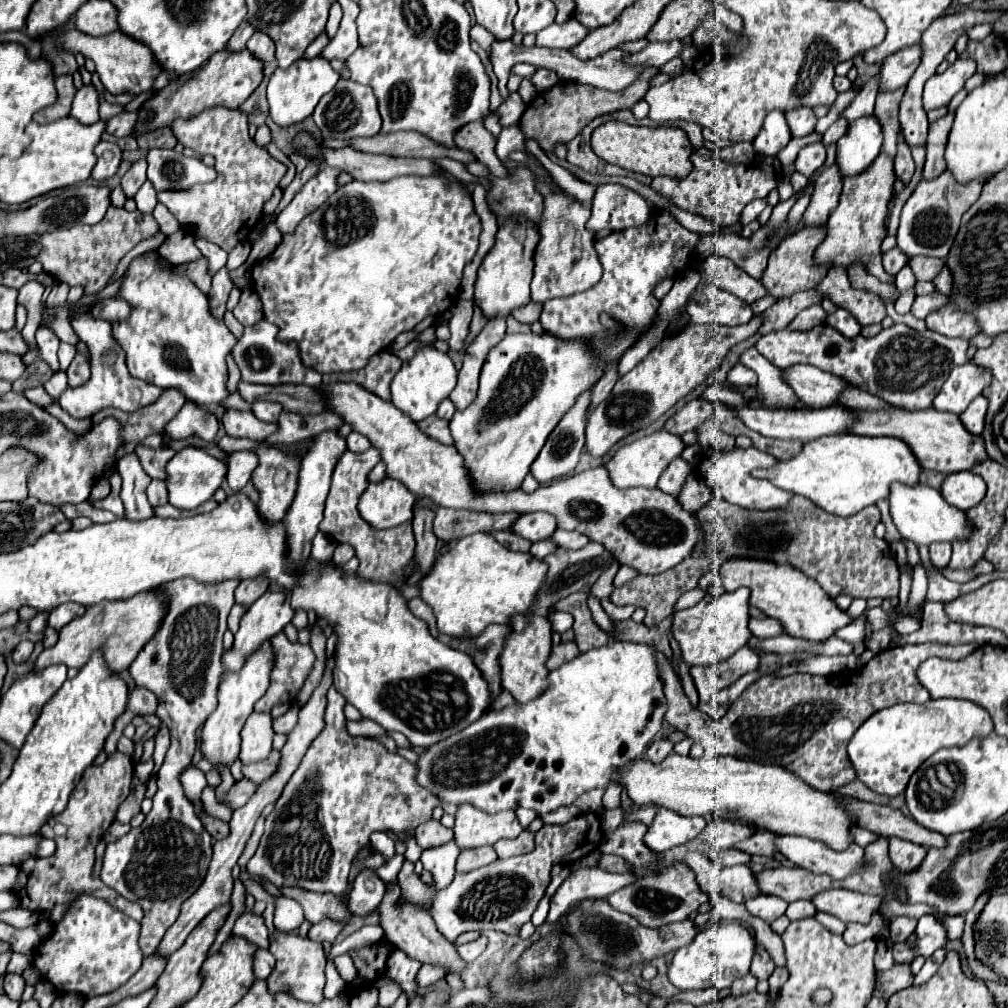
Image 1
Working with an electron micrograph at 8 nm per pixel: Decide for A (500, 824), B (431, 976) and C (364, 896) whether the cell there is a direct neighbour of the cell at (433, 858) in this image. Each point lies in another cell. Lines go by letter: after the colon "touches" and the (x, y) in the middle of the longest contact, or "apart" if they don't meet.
A: touches (455, 844)
B: apart
C: apart

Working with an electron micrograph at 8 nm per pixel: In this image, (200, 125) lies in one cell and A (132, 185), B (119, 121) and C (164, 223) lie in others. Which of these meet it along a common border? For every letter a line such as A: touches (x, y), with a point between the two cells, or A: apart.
A: apart
B: apart
C: touches (171, 212)

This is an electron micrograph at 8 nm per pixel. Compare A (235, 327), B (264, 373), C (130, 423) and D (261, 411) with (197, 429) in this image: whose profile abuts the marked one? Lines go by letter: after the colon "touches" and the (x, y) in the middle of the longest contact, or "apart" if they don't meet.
A: apart
B: apart
C: touches (173, 416)
D: apart

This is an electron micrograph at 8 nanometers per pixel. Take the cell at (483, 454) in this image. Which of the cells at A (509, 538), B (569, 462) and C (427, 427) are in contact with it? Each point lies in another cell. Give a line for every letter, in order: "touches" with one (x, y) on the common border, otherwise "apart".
A: apart
B: touches (555, 427)
C: touches (451, 433)

